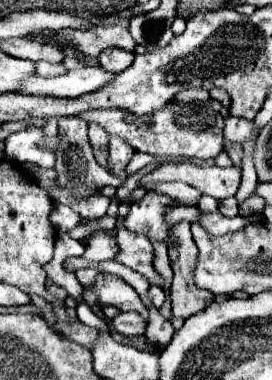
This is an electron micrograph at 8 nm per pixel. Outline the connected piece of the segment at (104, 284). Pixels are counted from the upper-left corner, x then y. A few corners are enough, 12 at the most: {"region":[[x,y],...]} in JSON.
{"region":[[97,274],[87,288],[99,296],[101,306],[139,312],[149,310],[139,294],[121,278]]}

